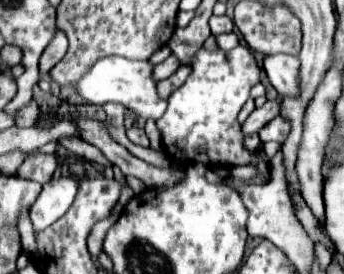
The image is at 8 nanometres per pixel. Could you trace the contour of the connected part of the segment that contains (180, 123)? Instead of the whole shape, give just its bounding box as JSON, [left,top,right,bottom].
[157,46,263,168]

